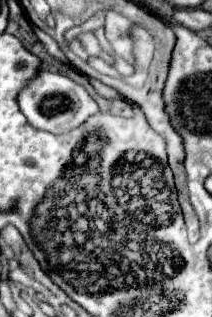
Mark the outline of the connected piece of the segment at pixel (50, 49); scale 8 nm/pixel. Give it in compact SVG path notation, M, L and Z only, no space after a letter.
M35 27L35 35L39 37L39 41L45 45L45 49L47 49L47 53L49 55L53 55L55 59L59 59L59 61L63 61L63 63L67 63L67 57L61 53L61 49L59 49L59 45L57 45L57 41L55 39L51 39L45 31L41 31L39 27Z

